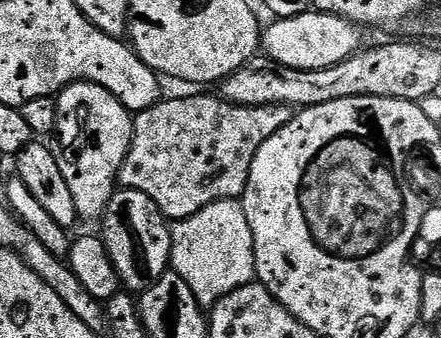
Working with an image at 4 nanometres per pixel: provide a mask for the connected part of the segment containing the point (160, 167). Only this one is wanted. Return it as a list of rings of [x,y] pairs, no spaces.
[[[221,95],[182,96],[179,100],[163,98],[148,110],[133,117],[134,137],[122,168],[118,172],[117,183],[123,188],[140,190],[156,202],[167,221],[186,220],[195,216],[204,206],[221,200],[237,200],[246,190],[248,174],[252,162],[264,142],[276,134],[295,116],[295,109],[283,104],[252,106],[230,104]]]

